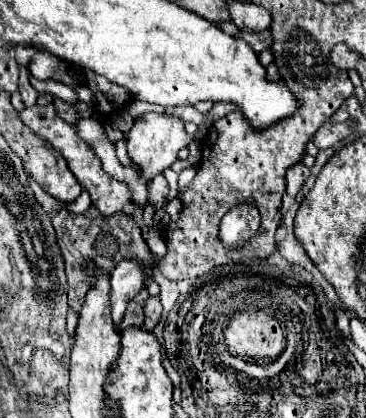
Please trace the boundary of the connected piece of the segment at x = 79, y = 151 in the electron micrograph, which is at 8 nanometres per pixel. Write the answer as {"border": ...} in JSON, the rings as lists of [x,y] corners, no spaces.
{"border":[[[34,105],[30,109],[24,109],[20,111],[20,119],[24,121],[24,125],[28,125],[36,135],[44,137],[56,151],[60,151],[68,163],[68,169],[74,173],[74,177],[78,179],[78,183],[82,185],[84,191],[90,193],[90,199],[92,199],[92,205],[102,213],[102,215],[114,215],[118,211],[118,207],[122,207],[126,201],[130,201],[130,191],[128,187],[124,187],[124,183],[112,179],[110,175],[106,175],[102,171],[102,165],[100,165],[100,159],[94,155],[94,151],[76,135],[74,127],[66,121],[62,121],[54,107],[52,105],[46,105],[46,107],[40,107],[40,105]]]}

